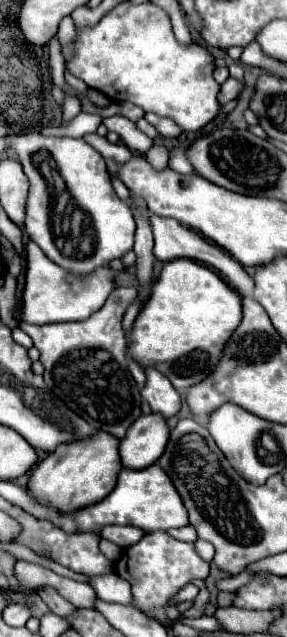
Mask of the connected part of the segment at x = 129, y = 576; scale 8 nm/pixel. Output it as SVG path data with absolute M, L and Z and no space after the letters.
M166 532L146 534L134 546L124 548L120 560L114 564L118 576L130 582L132 586L132 606L142 610L146 616L156 620L168 620L166 608L176 592L196 578L206 578L210 572L210 564L204 562L190 542L180 542Z

